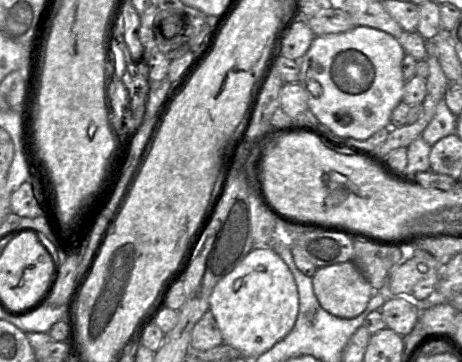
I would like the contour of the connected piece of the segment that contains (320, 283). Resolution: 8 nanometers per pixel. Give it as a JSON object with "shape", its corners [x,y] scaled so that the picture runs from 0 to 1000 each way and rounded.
{"shape":[[[762,721],[688,740],[675,773],[695,848],[734,878],[777,873],[812,809]]]}

